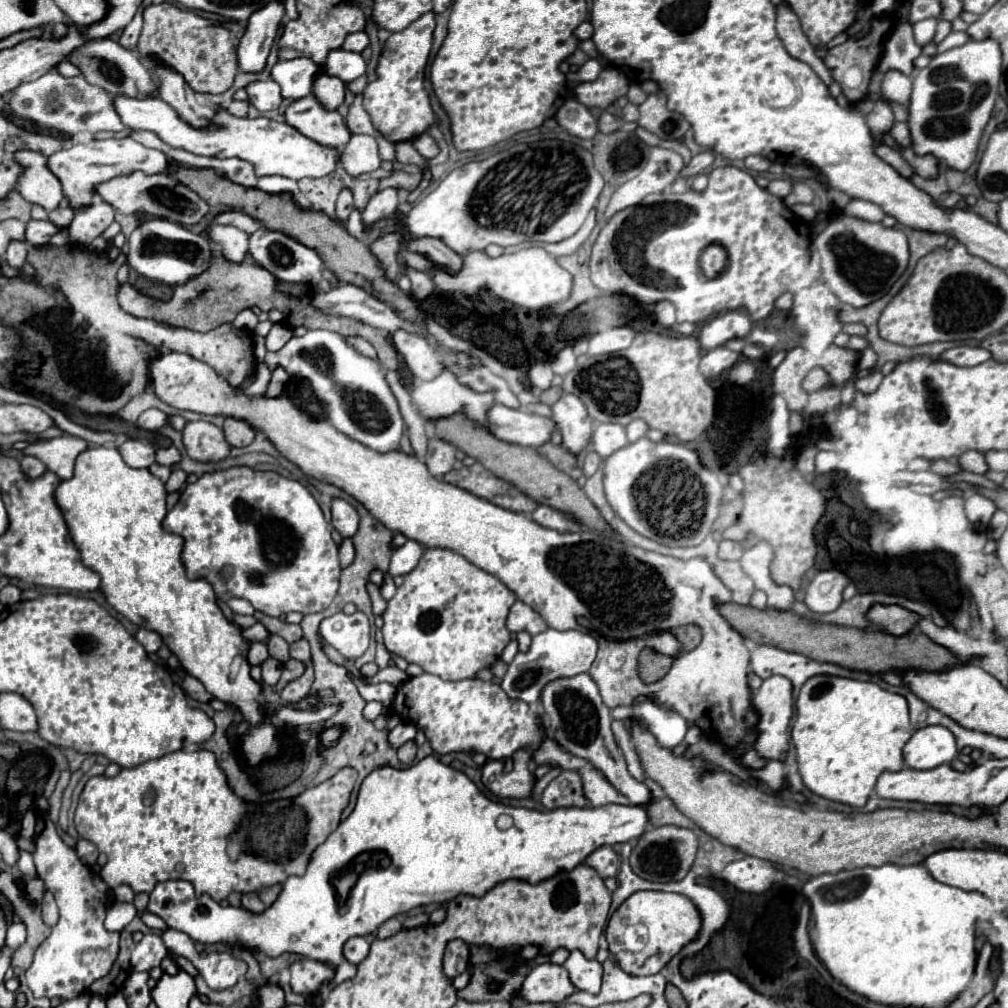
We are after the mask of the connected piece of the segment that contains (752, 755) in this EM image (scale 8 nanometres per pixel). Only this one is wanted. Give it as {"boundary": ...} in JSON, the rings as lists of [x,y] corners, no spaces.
{"boundary":[[[752,747],[746,751],[746,755],[742,757],[742,761],[738,761],[738,763],[746,765],[746,767],[754,767],[754,769],[760,769],[760,767],[764,767],[764,765],[766,765],[766,761],[764,761],[764,759],[760,759]]]}

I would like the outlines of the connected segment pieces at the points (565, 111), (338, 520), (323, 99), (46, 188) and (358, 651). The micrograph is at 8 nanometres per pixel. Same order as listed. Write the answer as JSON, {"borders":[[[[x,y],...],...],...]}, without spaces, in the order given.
{"borders":[[[[566,99],[566,103],[558,109],[554,119],[562,129],[580,139],[592,139],[598,131],[596,119],[588,111],[588,107],[578,103],[576,99]]],[[[332,499],[332,525],[340,535],[352,537],[358,531],[356,509],[344,499]]],[[[320,75],[314,83],[314,97],[318,99],[320,105],[324,105],[324,109],[334,111],[344,101],[344,89],[346,89],[346,85],[340,79]]],[[[18,149],[12,153],[12,161],[24,167],[18,175],[16,191],[26,201],[42,205],[46,211],[56,209],[64,195],[58,177],[46,165],[48,157],[30,149]]],[[[342,611],[334,613],[320,623],[318,631],[328,645],[332,645],[348,659],[358,659],[368,649],[370,623],[368,617],[360,611],[352,615],[346,615]]]]}

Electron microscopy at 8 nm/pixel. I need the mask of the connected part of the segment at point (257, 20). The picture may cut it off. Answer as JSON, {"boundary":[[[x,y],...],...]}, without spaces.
{"boundary":[[[272,1],[266,7],[252,13],[246,33],[238,45],[238,67],[246,73],[260,73],[266,67],[266,59],[278,35],[284,17],[284,5]]]}

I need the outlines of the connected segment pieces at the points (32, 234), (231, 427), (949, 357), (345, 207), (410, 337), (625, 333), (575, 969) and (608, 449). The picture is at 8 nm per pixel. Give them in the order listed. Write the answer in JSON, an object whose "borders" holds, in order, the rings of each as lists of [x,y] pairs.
{"borders":[[[[28,221],[26,225],[26,243],[30,245],[46,245],[54,233],[62,231],[50,221]]],[[[226,417],[226,421],[224,421],[224,433],[226,433],[226,441],[232,447],[246,447],[256,437],[256,429],[248,421],[234,419],[234,417]]],[[[960,345],[960,347],[954,347],[954,349],[944,351],[936,359],[946,361],[946,363],[952,363],[952,365],[958,365],[958,367],[974,367],[974,365],[980,365],[980,363],[988,361],[990,359],[990,353],[986,349],[982,349],[982,347]]],[[[344,189],[340,195],[338,195],[338,203],[336,203],[336,219],[340,223],[346,223],[350,213],[352,213],[354,205],[352,205],[352,195],[348,189]]],[[[398,329],[390,333],[390,337],[396,351],[404,357],[412,375],[420,379],[432,379],[442,371],[442,365],[436,361],[436,355],[432,353],[432,345],[422,335]]],[[[614,327],[614,329],[602,331],[590,339],[590,353],[592,355],[606,355],[606,353],[628,349],[634,335],[636,333],[630,327]]],[[[570,951],[570,957],[562,965],[568,971],[570,983],[576,989],[582,989],[582,991],[588,991],[588,993],[598,993],[600,991],[602,965],[596,959],[586,959],[578,951]]],[[[600,423],[592,435],[588,449],[596,451],[600,457],[606,459],[606,457],[610,457],[610,453],[614,453],[626,445],[628,445],[626,427],[614,425],[614,423]]]]}

